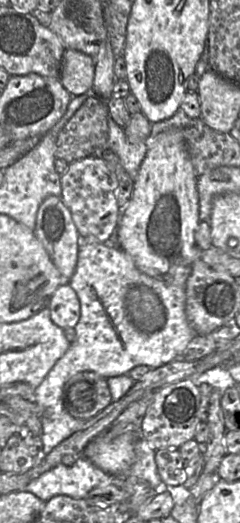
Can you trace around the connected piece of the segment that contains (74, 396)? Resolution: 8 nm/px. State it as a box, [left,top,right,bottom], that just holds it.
[62,372,112,421]

